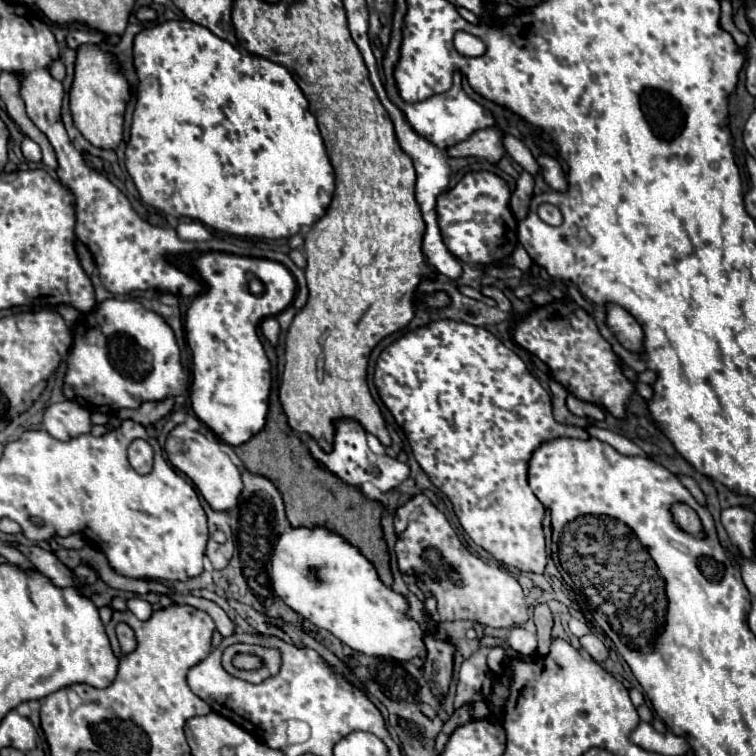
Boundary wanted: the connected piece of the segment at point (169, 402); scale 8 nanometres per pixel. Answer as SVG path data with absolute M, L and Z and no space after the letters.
M165 399L159 403L143 403L139 409L133 409L133 411L121 409L121 411L117 411L117 417L121 421L133 419L133 421L139 421L143 427L149 427L149 425L155 425L165 415L169 415L171 409L173 409L173 399Z

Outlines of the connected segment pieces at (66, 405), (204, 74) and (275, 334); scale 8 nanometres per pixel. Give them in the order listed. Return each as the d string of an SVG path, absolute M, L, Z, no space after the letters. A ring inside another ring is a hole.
M63 401L53 403L45 409L43 427L61 441L69 441L71 437L77 437L81 433L89 433L91 419L89 411L77 405L75 401Z
M167 21L155 27L149 27L141 31L135 37L133 45L135 53L135 69L139 75L137 85L137 105L133 111L133 125L131 125L131 139L125 149L125 167L141 195L141 199L147 205L153 205L155 209L173 215L173 217L189 217L195 221L201 221L203 225L227 233L227 235L239 235L239 237L265 237L265 239L289 239L297 235L299 231L315 225L327 211L333 191L335 191L335 177L333 167L327 157L327 151L323 147L321 133L317 129L317 121L309 111L309 101L305 99L303 91L291 77L291 73L257 55L243 53L239 45L231 45L217 35L213 35L209 29L193 23L193 21Z
M267 317L263 323L261 323L261 331L263 335L269 339L271 345L277 345L279 343L279 323L275 317Z

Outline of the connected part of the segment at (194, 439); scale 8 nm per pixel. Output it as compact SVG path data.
M183 423L177 425L167 441L165 441L165 453L171 465L175 465L179 471L183 471L199 489L199 493L205 497L205 501L215 509L215 511L227 511L237 505L239 493L243 489L241 483L241 473L237 465L233 463L231 455L223 449L219 441L209 441L205 435L199 431L187 429Z

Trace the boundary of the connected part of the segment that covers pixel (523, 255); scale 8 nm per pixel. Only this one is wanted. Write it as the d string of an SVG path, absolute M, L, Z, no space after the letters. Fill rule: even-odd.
M521 245L513 251L511 259L513 259L513 265L515 265L515 267L519 267L523 273L529 273L529 271L531 271L533 261L531 261L531 257L527 255L527 251L525 251Z

